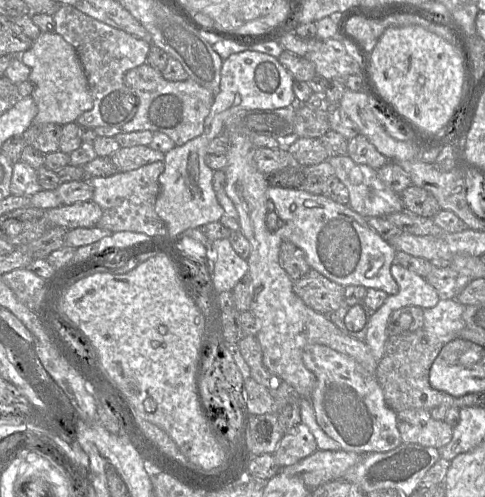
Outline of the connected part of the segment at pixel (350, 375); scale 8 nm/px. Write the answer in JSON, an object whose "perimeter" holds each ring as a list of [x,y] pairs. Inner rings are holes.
{"perimeter":[[[321,344],[306,345],[302,360],[316,377],[311,404],[321,429],[341,446],[341,450],[366,455],[389,452],[401,443],[397,413],[387,406],[375,374],[369,374],[353,358]]]}

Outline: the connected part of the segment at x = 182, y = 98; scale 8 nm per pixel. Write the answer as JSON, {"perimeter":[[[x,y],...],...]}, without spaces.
{"perimeter":[[[147,62],[126,72],[124,83],[138,99],[137,112],[121,131],[161,132],[169,136],[176,146],[200,136],[204,131],[204,122],[214,102],[214,93],[188,78],[185,81],[168,81],[162,72]]]}

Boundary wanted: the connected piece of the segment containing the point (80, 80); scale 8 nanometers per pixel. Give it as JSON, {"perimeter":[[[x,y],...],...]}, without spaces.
{"perimeter":[[[42,33],[32,42],[31,47],[19,55],[22,63],[30,69],[29,79],[33,84],[31,97],[38,113],[32,125],[57,124],[60,126],[76,122],[78,117],[92,109],[93,99],[88,81],[73,48],[57,33]]]}

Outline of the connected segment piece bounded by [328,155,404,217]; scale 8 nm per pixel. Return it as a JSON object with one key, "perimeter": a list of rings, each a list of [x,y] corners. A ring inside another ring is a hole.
{"perimeter":[[[348,155],[331,156],[328,161],[348,189],[350,208],[358,214],[386,217],[404,210],[400,195],[379,180],[377,170],[356,164]]]}

